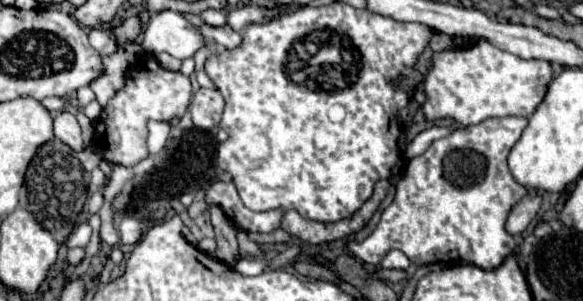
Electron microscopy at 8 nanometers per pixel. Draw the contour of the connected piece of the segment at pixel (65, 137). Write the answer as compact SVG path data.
M69 111L57 113L53 117L53 129L55 129L55 137L61 139L63 143L67 143L71 149L75 149L75 151L83 149L81 129L79 129L79 123L73 113L69 113Z

